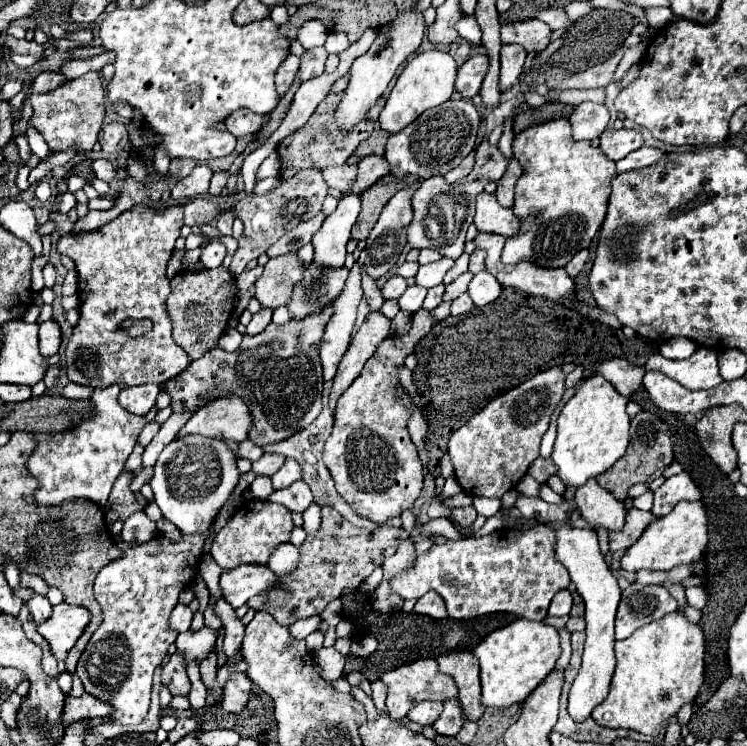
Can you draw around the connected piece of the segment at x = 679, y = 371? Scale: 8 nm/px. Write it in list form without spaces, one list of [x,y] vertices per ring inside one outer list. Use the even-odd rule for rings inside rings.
[[[699,347],[689,359],[683,361],[665,359],[663,355],[653,353],[643,369],[661,371],[663,375],[669,375],[671,379],[675,379],[677,383],[691,391],[711,389],[723,381],[717,367],[717,353],[707,347]]]

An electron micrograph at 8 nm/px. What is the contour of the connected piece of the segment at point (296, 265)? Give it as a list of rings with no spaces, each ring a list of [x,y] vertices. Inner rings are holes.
[[[297,253],[269,259],[263,275],[255,283],[255,297],[261,305],[271,309],[283,305],[289,299],[293,285],[301,279],[301,271],[303,263],[297,261]]]

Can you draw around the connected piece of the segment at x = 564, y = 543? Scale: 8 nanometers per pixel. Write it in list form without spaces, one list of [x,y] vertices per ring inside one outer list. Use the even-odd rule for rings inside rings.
[[[561,523],[555,527],[555,559],[565,565],[565,569],[571,575],[571,581],[577,587],[577,593],[581,595],[585,603],[585,621],[587,621],[587,641],[583,649],[583,661],[581,669],[571,685],[569,693],[569,715],[575,721],[583,721],[591,715],[595,703],[601,703],[601,699],[609,691],[609,683],[615,671],[615,653],[613,653],[613,643],[615,643],[615,633],[613,633],[613,621],[615,621],[615,611],[619,605],[619,585],[617,579],[613,577],[611,569],[607,567],[599,543],[597,543],[597,533],[593,529],[575,529],[567,523]]]

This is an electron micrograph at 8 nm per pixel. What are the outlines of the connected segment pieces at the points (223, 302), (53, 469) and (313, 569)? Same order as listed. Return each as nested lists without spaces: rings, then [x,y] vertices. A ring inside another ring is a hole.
[[[225,267],[217,269],[203,269],[201,273],[181,271],[171,279],[171,295],[167,297],[167,311],[173,323],[173,339],[181,345],[191,357],[199,359],[209,347],[217,345],[219,335],[225,331],[229,315],[235,305],[235,279],[229,277]],[[231,279],[231,287],[229,287]]]
[[[117,385],[95,389],[89,399],[93,411],[87,419],[59,433],[35,435],[35,449],[25,463],[27,475],[39,483],[37,491],[33,493],[35,505],[63,505],[73,499],[89,499],[103,511],[107,509],[111,487],[123,471],[141,429],[147,425],[143,415],[133,415],[119,405],[119,391],[121,389]]]
[[[321,507],[321,527],[313,533],[307,535],[305,543],[299,545],[299,563],[295,567],[295,571],[287,573],[287,575],[279,575],[277,577],[277,585],[271,587],[269,591],[263,591],[261,595],[255,595],[253,599],[249,599],[249,607],[255,611],[267,611],[273,615],[273,619],[279,625],[291,625],[299,619],[305,617],[313,617],[313,615],[321,615],[321,611],[327,607],[327,603],[335,601],[343,589],[357,589],[357,585],[361,585],[361,579],[365,579],[367,575],[371,575],[371,571],[375,567],[379,567],[383,563],[385,557],[391,557],[399,543],[403,543],[405,539],[409,539],[409,533],[403,531],[401,527],[395,529],[391,525],[379,525],[375,529],[361,529],[355,527],[353,523],[349,523],[347,519],[343,519],[333,507]]]

